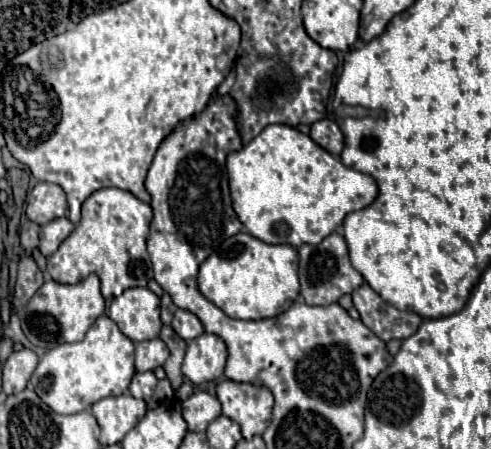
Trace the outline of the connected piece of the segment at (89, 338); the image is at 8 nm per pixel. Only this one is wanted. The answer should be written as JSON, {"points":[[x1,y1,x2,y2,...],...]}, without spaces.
{"points":[[109,316,97,318,85,338,75,344,59,344,39,360,29,384,35,394,57,414,77,414,101,398,121,396,127,392,135,374,135,346]]}

